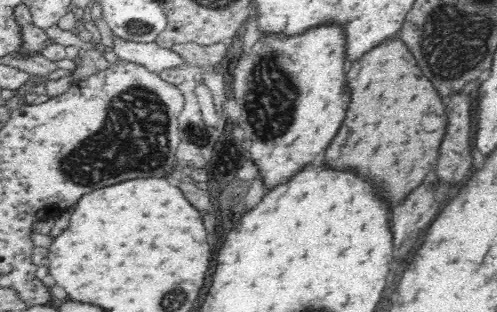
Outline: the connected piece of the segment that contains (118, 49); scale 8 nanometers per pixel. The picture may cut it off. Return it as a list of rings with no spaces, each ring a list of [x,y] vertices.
[[[111,29],[110,36],[114,45],[112,49],[118,57],[128,61],[137,61],[150,67],[152,71],[160,72],[161,69],[174,67],[184,60],[172,50],[158,46],[155,41],[150,43],[128,41]]]

